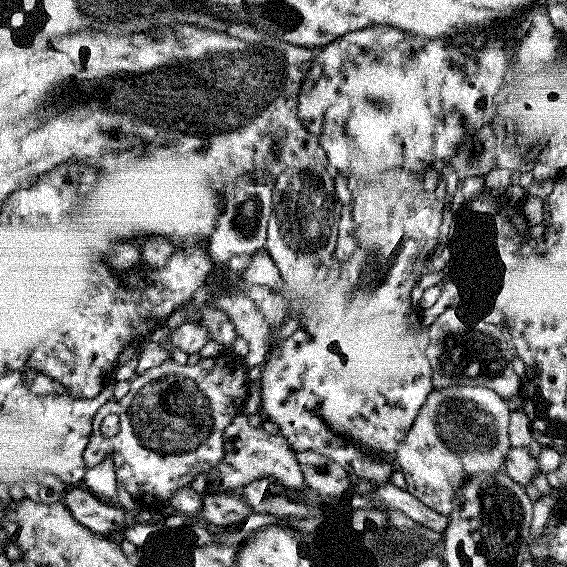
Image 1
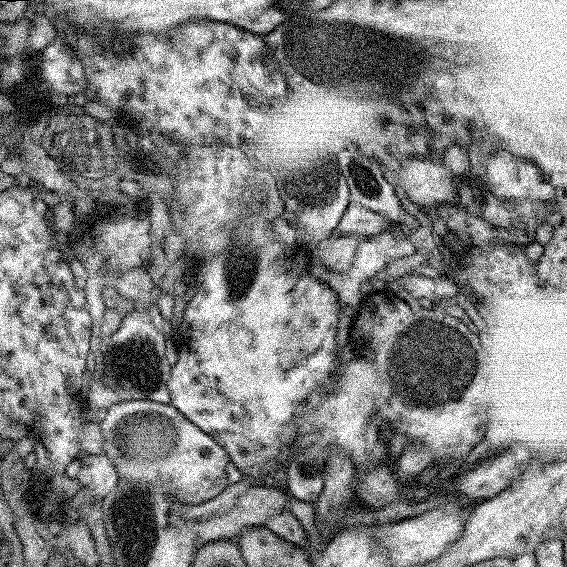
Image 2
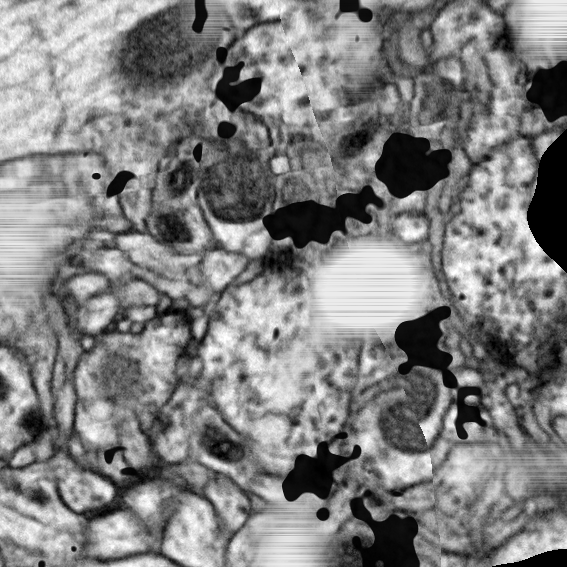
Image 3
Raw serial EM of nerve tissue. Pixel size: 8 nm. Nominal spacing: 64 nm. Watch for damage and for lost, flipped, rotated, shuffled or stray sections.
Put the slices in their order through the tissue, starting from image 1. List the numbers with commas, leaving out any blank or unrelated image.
1, 2, 3

